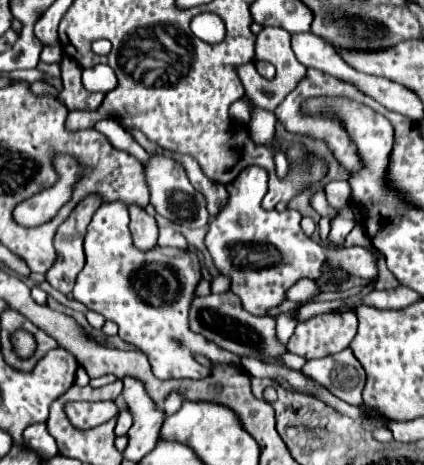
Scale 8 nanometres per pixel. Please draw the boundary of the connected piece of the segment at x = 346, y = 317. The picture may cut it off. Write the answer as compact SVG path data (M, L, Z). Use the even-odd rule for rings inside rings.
M336 310L300 322L286 348L302 358L322 358L344 350L356 336L358 318L354 310Z

